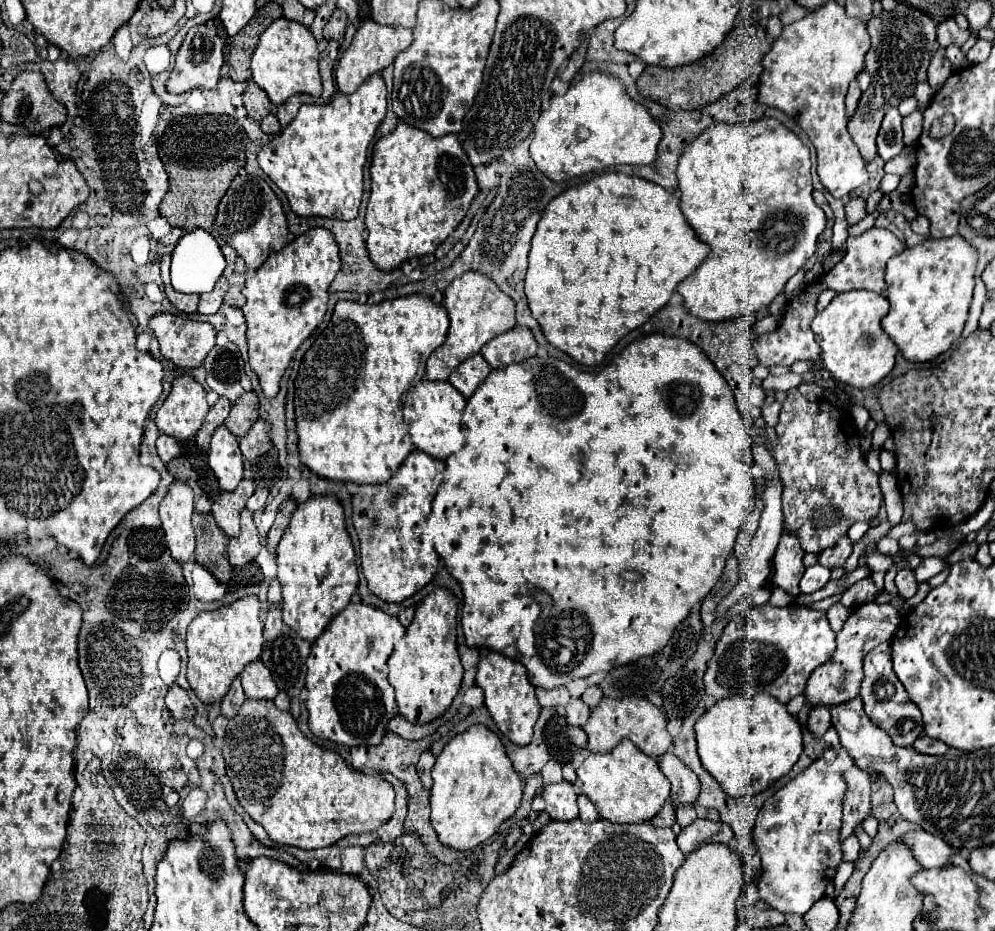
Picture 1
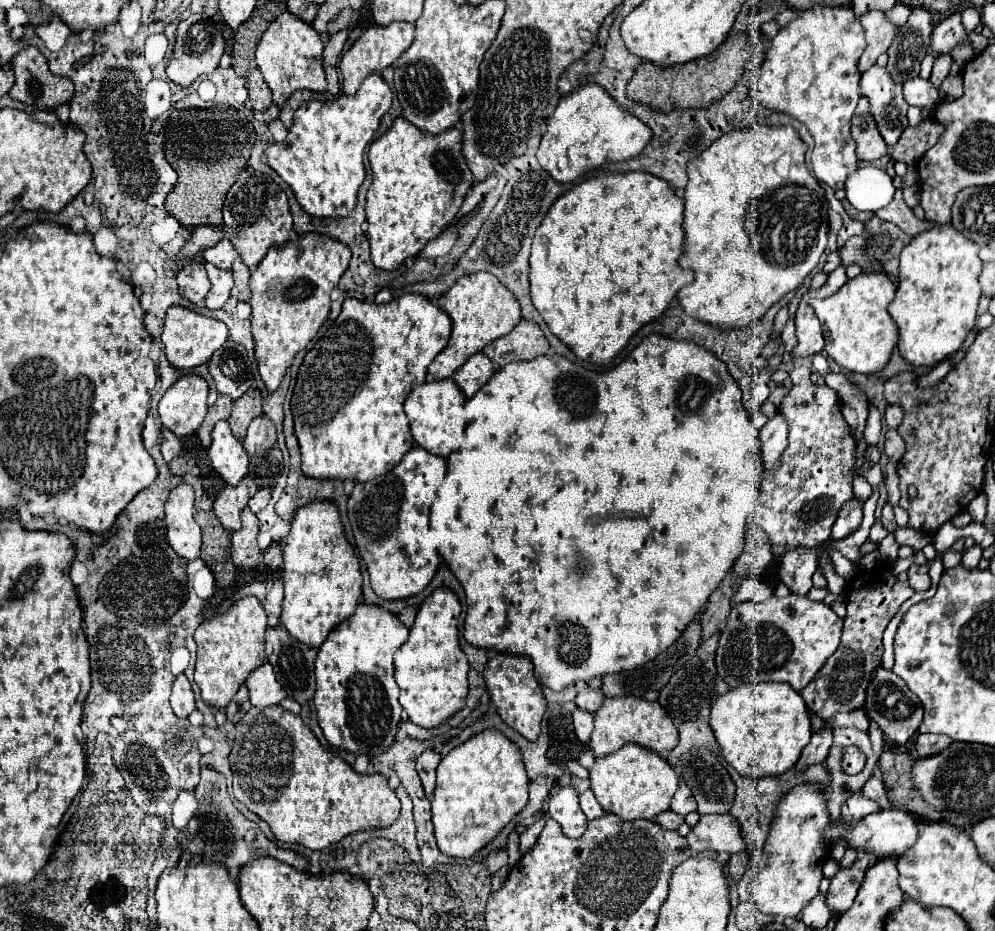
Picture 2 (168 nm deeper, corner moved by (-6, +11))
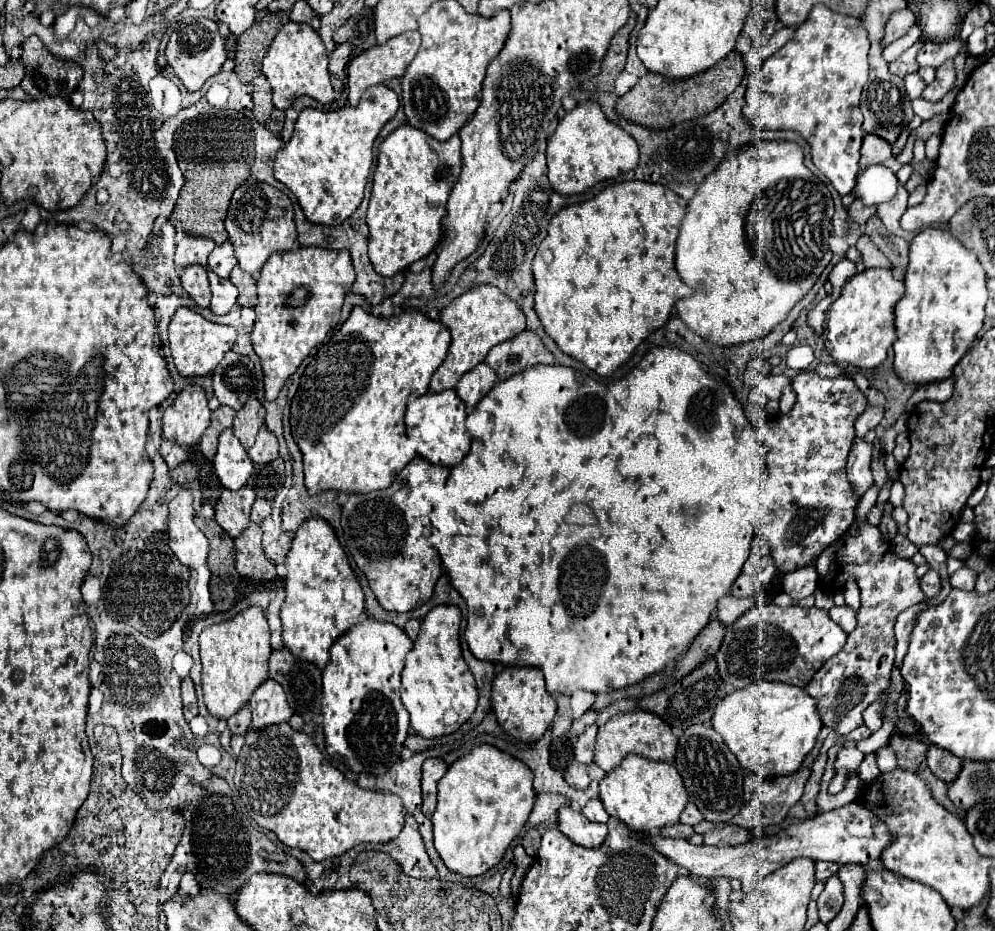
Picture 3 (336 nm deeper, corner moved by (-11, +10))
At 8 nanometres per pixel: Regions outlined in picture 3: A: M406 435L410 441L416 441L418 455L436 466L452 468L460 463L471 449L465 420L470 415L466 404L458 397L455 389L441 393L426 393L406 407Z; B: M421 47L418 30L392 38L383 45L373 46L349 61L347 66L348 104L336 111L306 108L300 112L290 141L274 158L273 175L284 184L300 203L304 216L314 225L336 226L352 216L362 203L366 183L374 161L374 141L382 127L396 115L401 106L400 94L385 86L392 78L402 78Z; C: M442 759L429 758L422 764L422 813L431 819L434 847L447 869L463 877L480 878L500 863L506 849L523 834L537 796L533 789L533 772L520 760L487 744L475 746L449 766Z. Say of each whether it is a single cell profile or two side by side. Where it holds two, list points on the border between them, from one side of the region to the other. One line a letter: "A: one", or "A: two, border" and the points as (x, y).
A: one
B: two, border (383, 84), (372, 84), (361, 95), (355, 105), (351, 106), (348, 104)
C: two, border (448, 766), (437, 781), (436, 806), (431, 818)

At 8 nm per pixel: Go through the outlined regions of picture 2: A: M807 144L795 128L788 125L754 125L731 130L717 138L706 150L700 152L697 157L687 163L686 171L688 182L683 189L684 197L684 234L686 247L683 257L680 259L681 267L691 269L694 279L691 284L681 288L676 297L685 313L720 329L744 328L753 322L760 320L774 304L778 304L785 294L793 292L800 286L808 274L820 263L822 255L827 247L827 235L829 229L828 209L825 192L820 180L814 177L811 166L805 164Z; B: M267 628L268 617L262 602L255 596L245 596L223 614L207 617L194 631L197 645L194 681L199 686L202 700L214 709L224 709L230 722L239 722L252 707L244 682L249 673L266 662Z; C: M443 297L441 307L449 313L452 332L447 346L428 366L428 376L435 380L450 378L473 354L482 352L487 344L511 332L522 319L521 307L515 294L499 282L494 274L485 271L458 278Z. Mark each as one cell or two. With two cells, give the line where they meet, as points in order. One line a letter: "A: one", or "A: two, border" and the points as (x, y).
A: one
B: two, border (243, 682), (232, 696), (224, 709)
C: one

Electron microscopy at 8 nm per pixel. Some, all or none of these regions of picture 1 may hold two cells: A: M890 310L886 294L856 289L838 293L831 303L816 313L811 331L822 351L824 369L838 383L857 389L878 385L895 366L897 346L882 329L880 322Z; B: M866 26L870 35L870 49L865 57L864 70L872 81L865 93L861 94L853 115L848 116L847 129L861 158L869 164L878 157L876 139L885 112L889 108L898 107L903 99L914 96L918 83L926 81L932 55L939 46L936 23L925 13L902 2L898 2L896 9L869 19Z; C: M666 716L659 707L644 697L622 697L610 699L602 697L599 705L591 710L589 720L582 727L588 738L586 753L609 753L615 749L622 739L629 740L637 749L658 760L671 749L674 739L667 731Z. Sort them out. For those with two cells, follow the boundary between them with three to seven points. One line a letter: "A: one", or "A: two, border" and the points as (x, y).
A: one
B: one
C: one

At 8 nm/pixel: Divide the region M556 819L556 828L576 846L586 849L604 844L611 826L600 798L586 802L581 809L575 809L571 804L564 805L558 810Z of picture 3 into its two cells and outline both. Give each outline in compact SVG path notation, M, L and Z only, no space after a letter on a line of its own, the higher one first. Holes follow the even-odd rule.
M600 798L592 799L586 802L581 809L581 813L584 814L584 818L596 823L610 823L611 819L604 809L604 804L600 801Z
M571 804L562 806L556 819L556 828L576 846L586 849L595 849L604 844L611 826L610 823L589 821L580 809L573 808Z

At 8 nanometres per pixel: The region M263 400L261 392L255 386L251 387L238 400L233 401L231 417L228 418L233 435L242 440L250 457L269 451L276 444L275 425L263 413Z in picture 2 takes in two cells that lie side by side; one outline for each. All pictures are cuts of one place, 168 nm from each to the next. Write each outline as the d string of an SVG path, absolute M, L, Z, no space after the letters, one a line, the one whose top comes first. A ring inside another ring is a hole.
M253 386L238 400L233 401L233 409L228 422L233 435L239 440L245 439L251 421L257 416L263 415L263 408L261 408L263 400L261 392Z
M266 414L257 416L249 424L243 446L250 457L263 451L269 451L276 444L276 429Z

